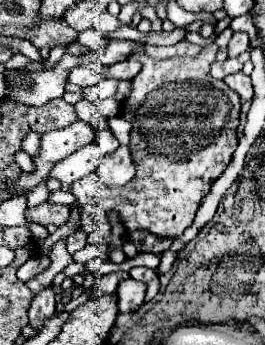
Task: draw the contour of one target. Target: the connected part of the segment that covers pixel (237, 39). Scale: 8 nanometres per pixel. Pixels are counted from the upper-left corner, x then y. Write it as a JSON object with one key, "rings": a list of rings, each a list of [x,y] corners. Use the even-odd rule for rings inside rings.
{"rings":[[[234,33],[230,43],[228,43],[228,57],[238,57],[244,51],[248,51],[248,35],[246,33]]]}

